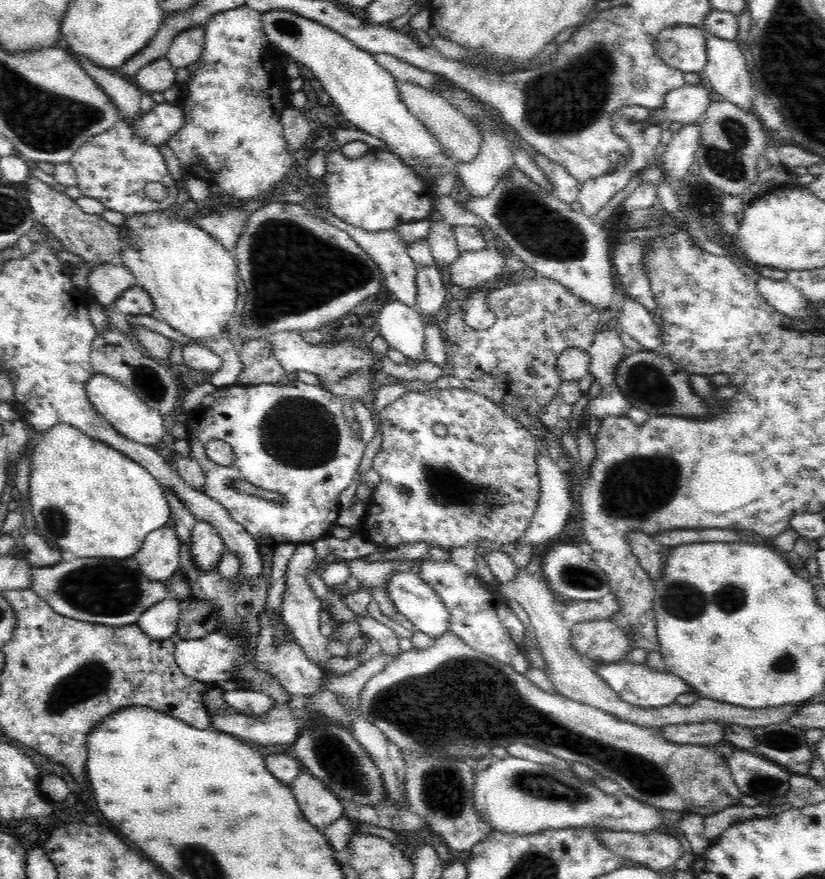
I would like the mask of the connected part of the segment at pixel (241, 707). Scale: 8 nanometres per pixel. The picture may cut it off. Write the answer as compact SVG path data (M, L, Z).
M250 689L225 690L224 700L245 716L262 716L273 708L273 700L267 694Z

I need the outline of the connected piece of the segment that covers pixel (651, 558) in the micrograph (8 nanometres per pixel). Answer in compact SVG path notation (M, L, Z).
M638 529L627 534L632 552L638 557L639 563L651 576L652 580L658 580L664 575L665 557L660 553L660 546L654 536L648 535Z

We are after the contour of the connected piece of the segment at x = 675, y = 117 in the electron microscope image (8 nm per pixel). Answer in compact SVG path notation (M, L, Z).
M705 81L673 89L665 96L663 109L666 119L683 125L695 124L710 106L711 91Z

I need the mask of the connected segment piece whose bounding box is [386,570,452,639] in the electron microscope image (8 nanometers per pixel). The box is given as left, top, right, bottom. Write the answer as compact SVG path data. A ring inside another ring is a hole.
M412 570L393 573L386 593L400 613L400 617L410 620L416 631L430 635L434 639L441 638L446 632L449 632L448 626L452 624L451 613L445 603L441 601L439 594L434 592L420 575L413 574Z

